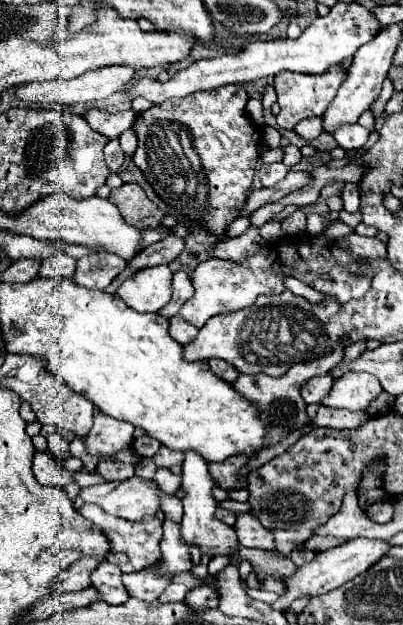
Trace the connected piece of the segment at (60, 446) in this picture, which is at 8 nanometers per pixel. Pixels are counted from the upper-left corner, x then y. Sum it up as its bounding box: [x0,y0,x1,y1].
[46,432,69,456]

